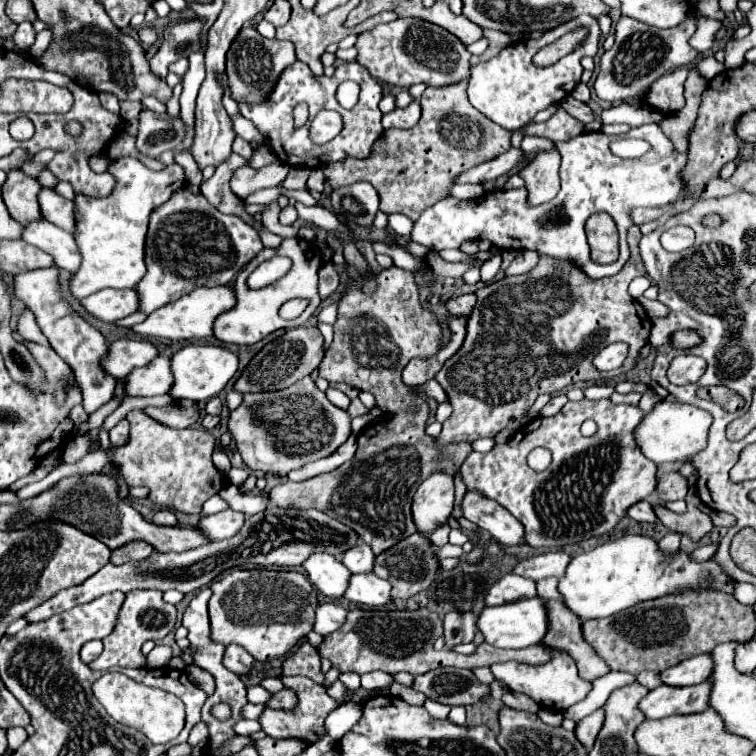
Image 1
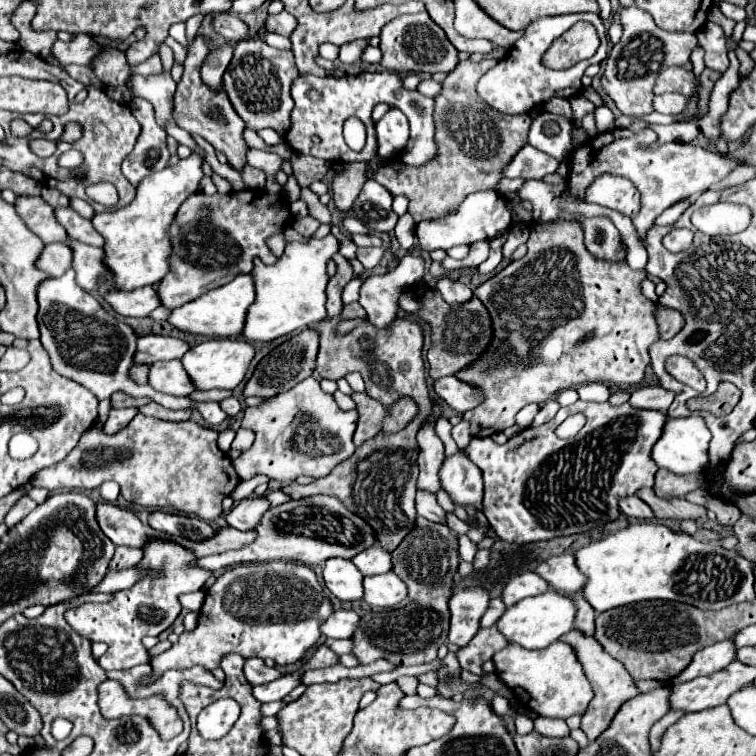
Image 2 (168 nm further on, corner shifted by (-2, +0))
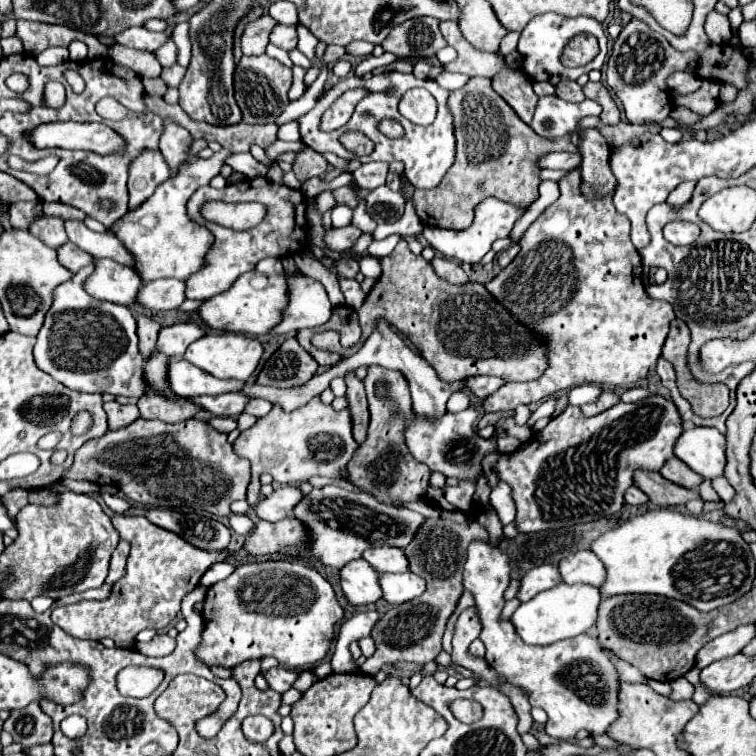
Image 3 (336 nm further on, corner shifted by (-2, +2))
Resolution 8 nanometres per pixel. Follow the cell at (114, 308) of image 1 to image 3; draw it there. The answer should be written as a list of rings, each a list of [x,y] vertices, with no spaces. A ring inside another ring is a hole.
[[[155,280],[143,284],[139,288],[137,304],[149,310],[173,310],[185,300],[185,284],[183,280]]]

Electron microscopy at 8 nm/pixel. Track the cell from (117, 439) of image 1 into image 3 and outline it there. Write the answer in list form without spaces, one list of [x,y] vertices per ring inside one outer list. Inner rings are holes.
[[[105,402],[103,408],[109,416],[109,430],[119,430],[123,426],[129,426],[139,418],[137,406],[131,406],[131,404],[121,406],[119,402]]]

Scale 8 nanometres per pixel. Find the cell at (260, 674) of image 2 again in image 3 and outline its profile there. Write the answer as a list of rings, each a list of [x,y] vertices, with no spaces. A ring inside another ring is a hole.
[[[283,666],[265,670],[265,672],[261,672],[261,676],[263,676],[263,678],[267,680],[267,684],[269,684],[275,692],[279,692],[279,694],[283,694],[285,690],[289,690],[289,688],[293,686],[293,682],[297,680],[297,672],[287,670],[287,668],[283,668]]]

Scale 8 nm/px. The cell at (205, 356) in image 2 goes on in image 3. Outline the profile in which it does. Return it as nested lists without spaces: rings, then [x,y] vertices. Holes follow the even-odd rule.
[[[213,334],[213,336],[203,336],[203,338],[195,340],[187,348],[183,358],[187,362],[191,362],[193,366],[205,370],[207,374],[215,376],[215,378],[247,380],[255,372],[261,354],[263,354],[263,346],[253,336],[245,336],[245,334]]]

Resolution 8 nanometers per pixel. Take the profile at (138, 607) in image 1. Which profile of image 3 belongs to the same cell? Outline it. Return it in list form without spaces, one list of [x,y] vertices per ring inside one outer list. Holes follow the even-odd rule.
[[[113,516],[113,526],[117,528],[117,532],[121,534],[123,540],[131,542],[131,554],[127,560],[127,574],[111,588],[111,596],[107,600],[81,600],[69,606],[61,606],[55,608],[51,618],[57,626],[61,626],[67,634],[75,636],[75,638],[83,638],[83,640],[101,640],[101,638],[113,638],[115,646],[121,649],[135,649],[135,636],[145,630],[145,628],[153,628],[153,630],[161,630],[165,628],[179,612],[181,600],[185,594],[189,594],[193,588],[197,588],[201,576],[213,566],[219,564],[227,558],[227,550],[223,552],[207,552],[207,550],[199,550],[195,546],[191,546],[189,542],[185,542],[181,536],[163,530],[155,524],[151,524],[147,518],[143,516]]]

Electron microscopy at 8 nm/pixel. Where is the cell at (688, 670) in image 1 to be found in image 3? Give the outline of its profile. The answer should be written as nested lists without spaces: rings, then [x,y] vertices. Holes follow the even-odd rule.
[[[747,624],[747,626],[739,626],[733,632],[727,632],[715,640],[711,640],[709,644],[705,644],[699,652],[697,652],[697,664],[695,668],[703,670],[709,664],[713,664],[715,660],[723,660],[729,656],[735,656],[743,650],[743,646],[755,638],[755,626]]]

